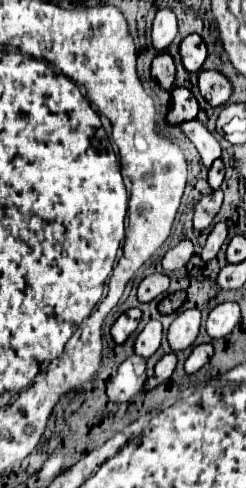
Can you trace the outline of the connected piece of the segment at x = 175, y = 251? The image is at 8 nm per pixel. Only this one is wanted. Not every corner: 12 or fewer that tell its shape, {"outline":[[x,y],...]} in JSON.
{"outline":[[184,239],[166,251],[166,273],[182,269],[192,257],[192,243]]}

